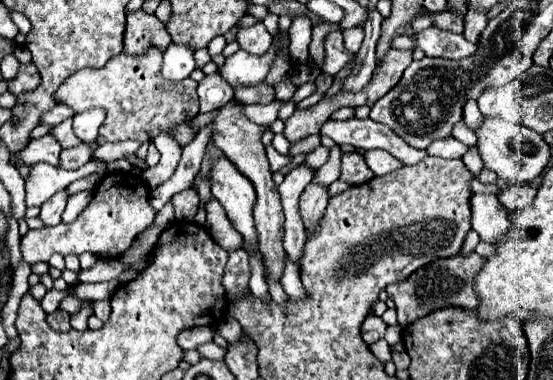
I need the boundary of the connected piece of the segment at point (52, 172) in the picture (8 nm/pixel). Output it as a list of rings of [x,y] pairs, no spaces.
[[[89,160],[85,166],[77,168],[77,170],[59,170],[57,166],[51,164],[35,164],[33,172],[29,176],[29,180],[25,182],[25,192],[27,192],[27,206],[41,206],[43,202],[47,202],[55,192],[67,188],[71,182],[91,176],[99,172],[99,176],[107,174],[107,166],[103,162],[95,162]]]

